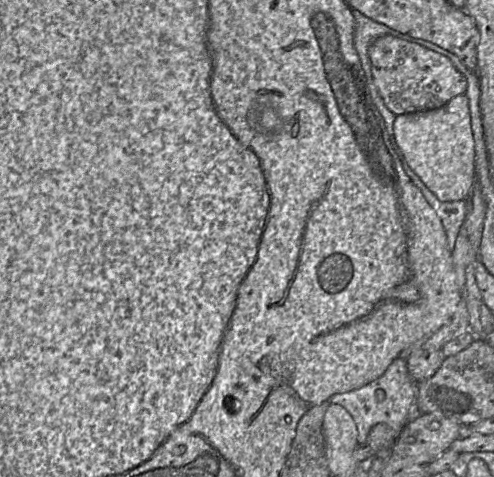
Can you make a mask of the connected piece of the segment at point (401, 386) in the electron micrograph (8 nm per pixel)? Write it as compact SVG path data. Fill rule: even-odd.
M397 358L385 373L373 382L350 392L335 394L329 403L344 407L352 416L358 431L358 443L365 444L370 430L378 424L385 424L401 433L414 414L418 397L418 383L410 376L407 359Z

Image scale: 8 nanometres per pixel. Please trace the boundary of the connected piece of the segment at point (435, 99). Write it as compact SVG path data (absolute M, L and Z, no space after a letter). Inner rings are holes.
M382 36L370 45L369 59L373 82L385 106L395 115L439 108L455 96L466 93L467 80L451 60L419 44L398 37Z

